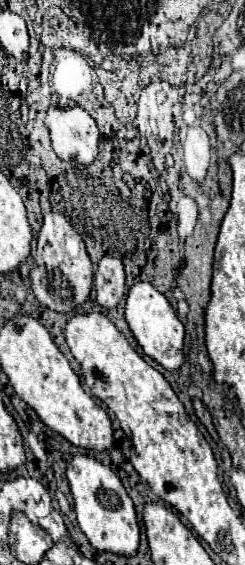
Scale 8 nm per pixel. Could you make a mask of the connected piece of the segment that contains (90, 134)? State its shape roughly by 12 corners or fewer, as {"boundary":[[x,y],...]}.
{"boundary":[[50,107],[52,147],[62,161],[90,165],[100,131],[80,107]]}

